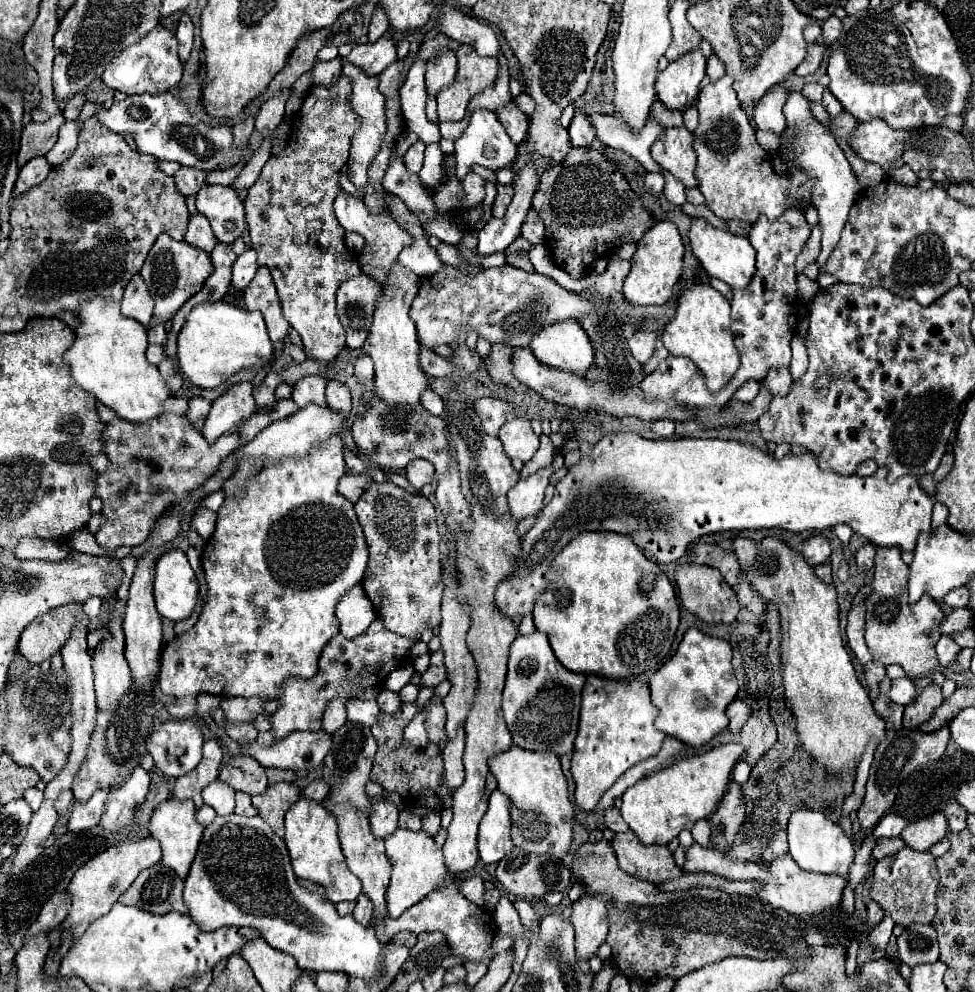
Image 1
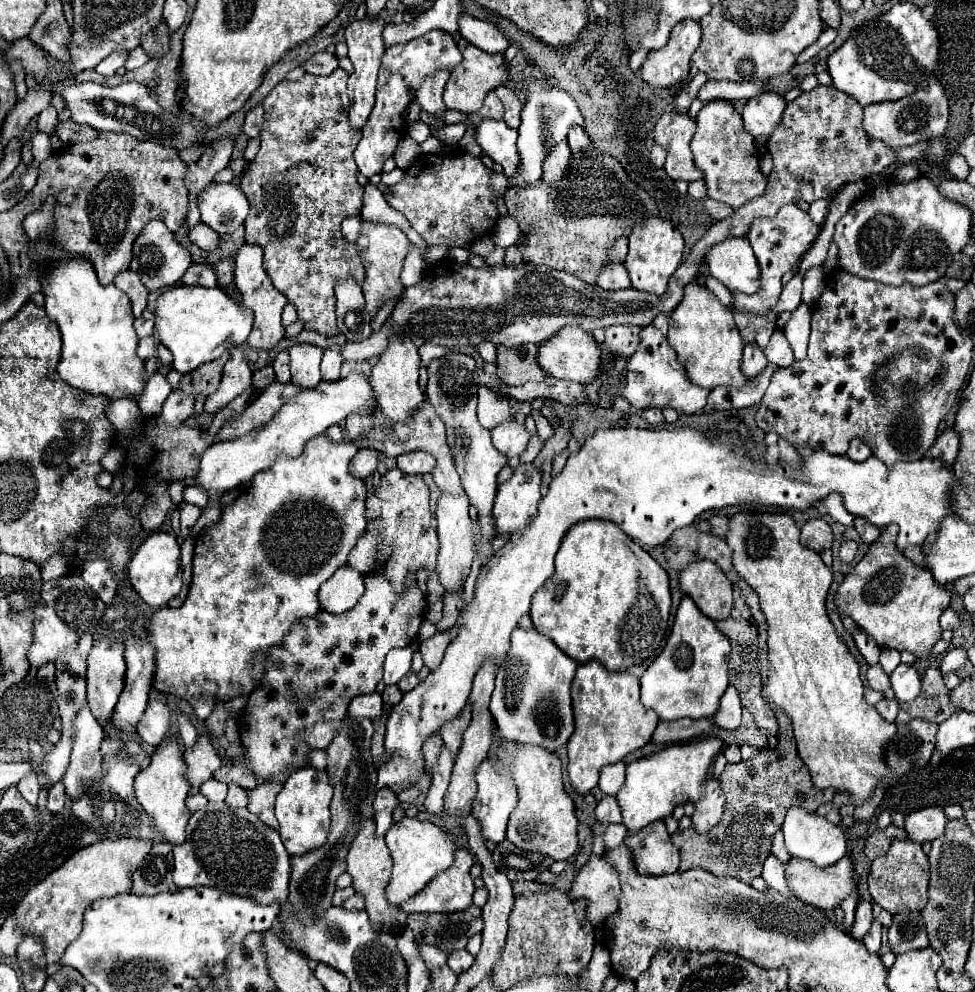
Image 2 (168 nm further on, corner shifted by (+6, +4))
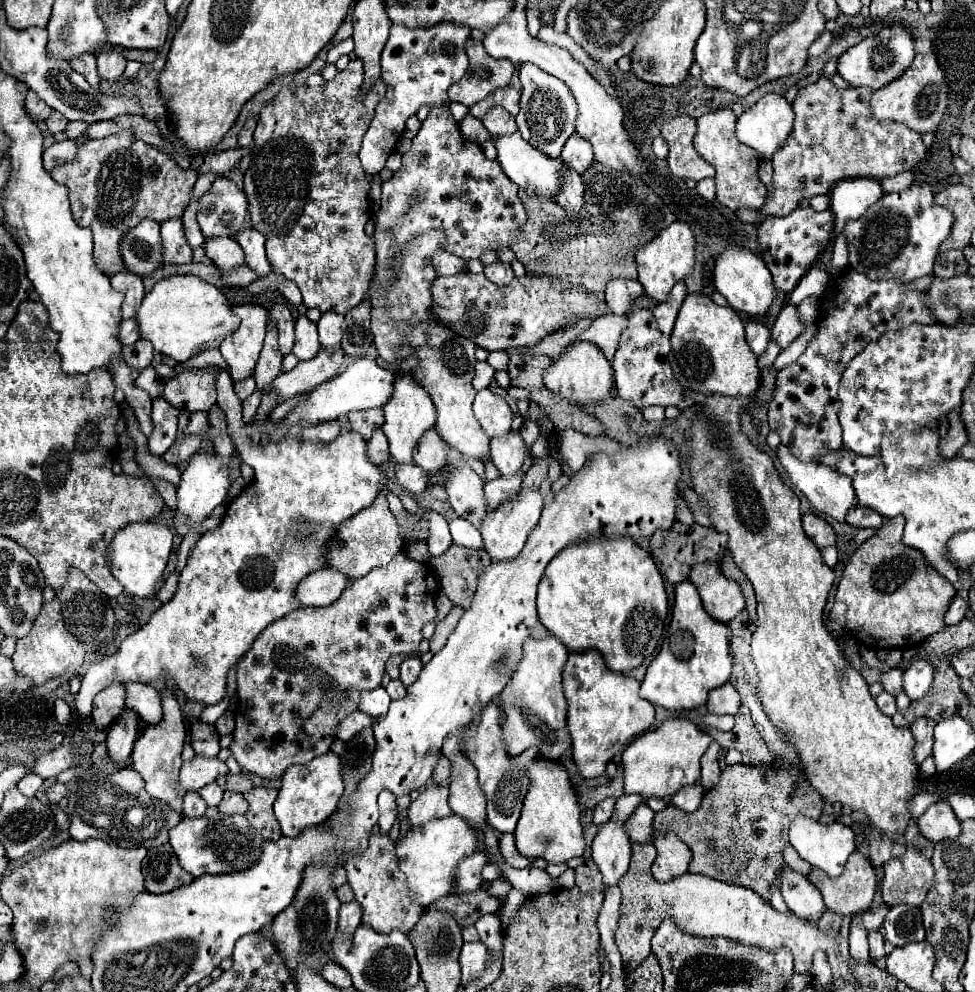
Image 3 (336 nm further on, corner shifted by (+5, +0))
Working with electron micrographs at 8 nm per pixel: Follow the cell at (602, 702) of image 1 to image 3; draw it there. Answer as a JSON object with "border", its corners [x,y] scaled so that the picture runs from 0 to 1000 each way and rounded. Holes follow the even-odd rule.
{"border":[[[612,655],[584,657],[577,671],[577,698],[582,704],[582,732],[588,744],[588,766],[600,784],[616,782],[623,768],[672,728],[670,710],[655,702],[655,688],[649,681],[627,677]]]}

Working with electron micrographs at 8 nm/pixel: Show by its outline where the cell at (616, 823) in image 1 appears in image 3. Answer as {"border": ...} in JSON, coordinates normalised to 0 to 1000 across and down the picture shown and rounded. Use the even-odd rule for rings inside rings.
{"border":[[[623,804],[623,806],[614,808],[610,815],[610,821],[608,821],[608,831],[612,831],[612,833],[621,831],[629,819],[631,819],[631,804]]]}

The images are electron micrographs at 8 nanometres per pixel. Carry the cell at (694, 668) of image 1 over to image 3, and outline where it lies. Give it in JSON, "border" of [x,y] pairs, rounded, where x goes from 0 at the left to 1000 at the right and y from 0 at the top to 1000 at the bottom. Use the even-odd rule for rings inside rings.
{"border":[[[707,585],[692,591],[692,609],[688,627],[684,633],[684,643],[666,669],[664,679],[657,688],[657,702],[668,710],[680,712],[684,716],[709,716],[725,708],[731,694],[744,690],[750,679],[750,633],[742,627],[731,625],[717,603],[713,591]]]}

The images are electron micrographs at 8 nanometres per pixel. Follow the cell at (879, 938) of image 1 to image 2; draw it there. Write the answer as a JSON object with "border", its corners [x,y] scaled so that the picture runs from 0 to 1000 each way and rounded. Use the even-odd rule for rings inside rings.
{"border":[[[896,929],[894,931],[894,935],[892,935],[892,940],[886,944],[886,952],[888,952],[888,956],[894,960],[894,962],[901,962],[901,958],[903,958],[903,946],[905,946],[905,931],[903,929]]]}

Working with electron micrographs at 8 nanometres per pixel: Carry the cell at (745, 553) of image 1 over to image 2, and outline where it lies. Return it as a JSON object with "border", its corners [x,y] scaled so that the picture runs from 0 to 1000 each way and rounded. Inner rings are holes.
{"border":[[[730,520],[728,522],[728,530],[730,530],[730,538],[734,538],[738,542],[745,542],[745,538],[749,534],[745,520]]]}

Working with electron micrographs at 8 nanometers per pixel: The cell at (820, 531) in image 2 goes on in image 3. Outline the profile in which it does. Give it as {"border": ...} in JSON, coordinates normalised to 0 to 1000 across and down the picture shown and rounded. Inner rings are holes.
{"border":[[[826,518],[824,520],[824,534],[838,548],[838,552],[856,550],[856,534],[844,522],[840,522],[836,518]]]}

